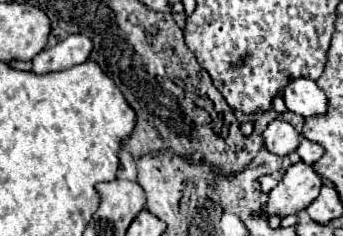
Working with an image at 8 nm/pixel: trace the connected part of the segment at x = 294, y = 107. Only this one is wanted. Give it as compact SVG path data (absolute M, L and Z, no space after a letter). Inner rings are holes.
M295 78L283 88L285 106L301 116L317 116L327 110L325 92L309 78Z

